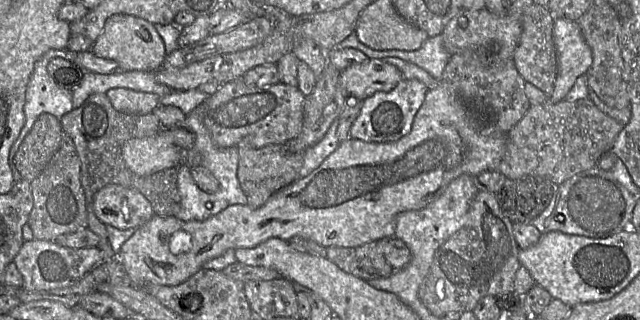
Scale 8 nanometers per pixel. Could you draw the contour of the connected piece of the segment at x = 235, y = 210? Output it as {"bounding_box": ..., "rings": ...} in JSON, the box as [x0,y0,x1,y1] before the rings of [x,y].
{"bounding_box":[118,82,508,286],"rings":[[[439,82],[439,84],[428,90],[425,99],[417,111],[410,132],[395,142],[377,143],[364,142],[358,139],[347,139],[340,143],[338,148],[331,153],[321,165],[303,178],[298,178],[292,184],[275,192],[261,207],[251,208],[249,205],[232,205],[203,221],[182,221],[176,216],[153,215],[151,219],[140,227],[136,228],[134,234],[122,245],[118,258],[125,267],[130,276],[133,285],[166,285],[175,286],[183,283],[192,275],[202,269],[203,265],[216,257],[219,257],[229,249],[252,248],[270,238],[279,238],[290,241],[294,237],[312,240],[324,247],[358,247],[366,243],[376,241],[382,238],[396,238],[395,219],[396,216],[405,211],[419,210],[426,207],[432,201],[437,199],[449,185],[449,183],[462,174],[474,176],[484,171],[497,171],[506,151],[508,133],[501,131],[494,123],[489,122],[477,115],[476,109],[462,99],[459,94],[448,84]]]}

